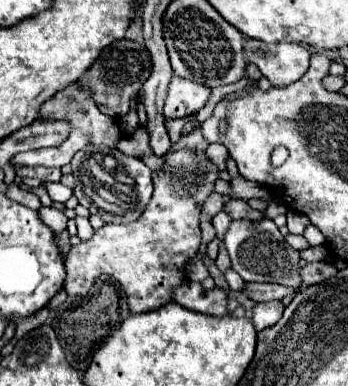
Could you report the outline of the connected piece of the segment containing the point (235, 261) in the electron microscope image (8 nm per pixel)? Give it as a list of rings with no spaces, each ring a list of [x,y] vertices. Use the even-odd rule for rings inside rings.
[[[261,219],[255,221],[231,221],[223,243],[227,247],[229,259],[231,259],[231,269],[235,269],[243,281],[261,281],[261,283],[281,283],[287,287],[301,287],[299,279],[299,253],[285,243],[285,237],[279,233],[277,225],[271,219]],[[239,247],[241,247],[241,257],[239,257]]]

